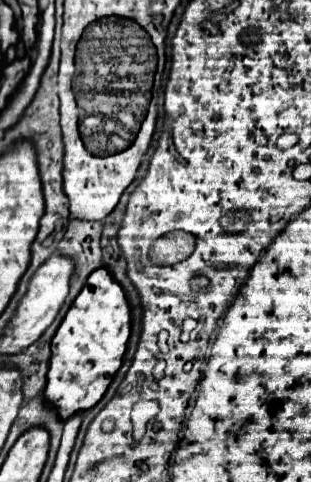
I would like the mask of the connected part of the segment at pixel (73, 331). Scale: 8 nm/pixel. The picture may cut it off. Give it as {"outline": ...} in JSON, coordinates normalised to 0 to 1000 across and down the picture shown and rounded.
{"outline":[[[318,556],[286,573],[164,705],[164,751],[138,826],[177,846],[190,871],[209,876],[299,846],[331,826],[370,772],[389,763],[415,693],[421,651],[402,606],[350,577],[350,560]]]}

